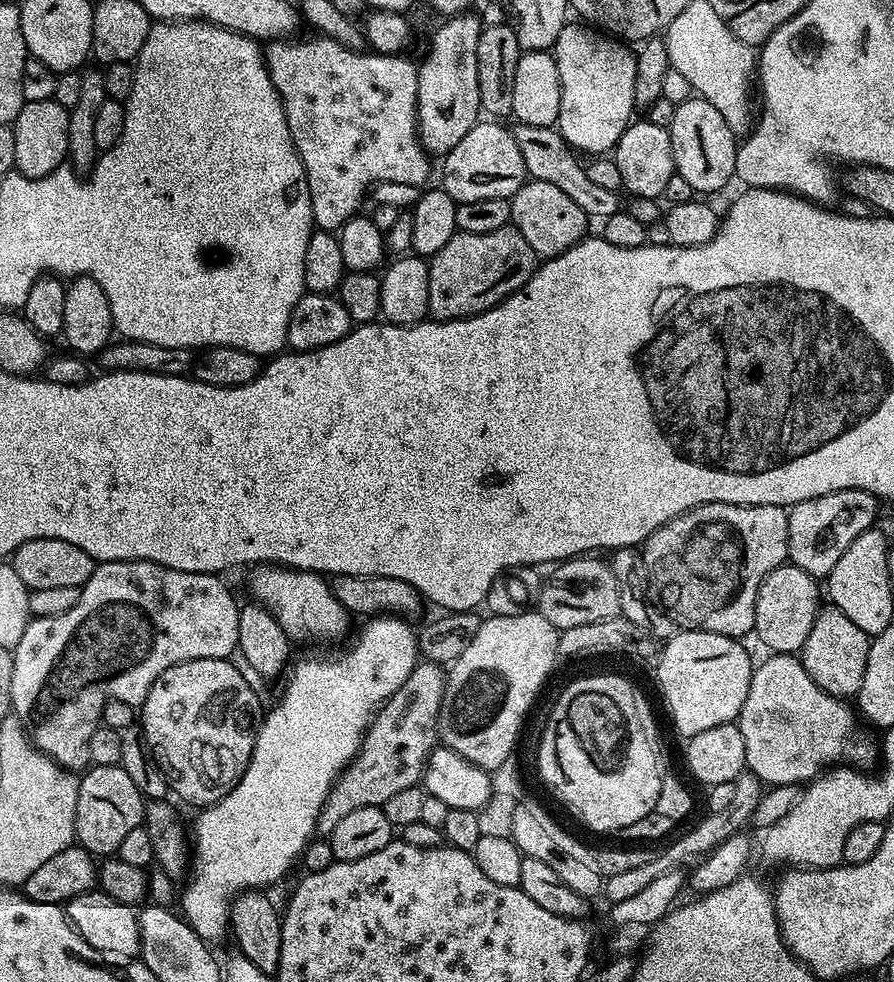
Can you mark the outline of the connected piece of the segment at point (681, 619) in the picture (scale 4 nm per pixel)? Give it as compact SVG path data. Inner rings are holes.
M717 500L713 504L699 504L697 508L691 508L688 512L684 512L680 516L674 517L670 522L663 524L658 530L654 530L644 541L642 551L644 554L644 577L648 580L648 595L651 603L665 616L669 616L676 624L677 629L744 638L747 632L749 635L756 627L754 606L762 582L775 568L782 567L788 560L788 512L778 504L723 504Z

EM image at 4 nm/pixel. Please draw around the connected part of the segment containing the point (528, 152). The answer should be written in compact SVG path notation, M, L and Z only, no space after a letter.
M517 123L513 127L513 132L518 150L522 153L522 160L531 179L553 183L558 187L558 190L565 191L578 206L581 206L589 219L603 220L610 214L622 210L622 202L620 204L619 198L621 195L617 191L594 184L588 178L585 167L581 164L579 166L575 160L577 157L570 151L555 127L538 127Z

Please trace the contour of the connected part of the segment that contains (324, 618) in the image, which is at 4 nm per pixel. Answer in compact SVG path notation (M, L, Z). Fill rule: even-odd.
M262 564L251 569L255 603L270 610L286 630L289 641L340 640L348 632L350 614L332 593L331 583L321 573L299 572L279 564Z

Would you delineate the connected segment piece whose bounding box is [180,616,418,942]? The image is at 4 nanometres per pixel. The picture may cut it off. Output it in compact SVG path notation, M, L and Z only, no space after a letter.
M377 616L369 619L365 624L368 625L357 634L356 641L345 652L336 652L333 656L322 657L321 660L316 656L312 656L309 660L300 660L297 664L295 661L291 665L290 671L287 673L287 676L289 675L288 681L284 684L284 693L281 694L280 701L269 712L267 709L262 723L257 727L256 745L254 746L254 754L248 763L248 769L242 774L242 778L232 788L230 794L223 796L216 804L207 805L201 811L204 813L197 818L196 832L194 828L194 867L187 877L187 880L189 879L188 885L185 886L184 893L180 896L180 904L184 907L182 909L184 919L205 942L220 940L224 935L226 937L229 935L232 902L240 893L249 890L267 889L267 884L278 883L295 866L296 859L304 852L304 847L311 842L312 836L315 837L317 835L316 823L320 817L322 806L344 769L351 764L357 752L360 751L360 744L363 742L369 726L376 719L376 713L383 707L384 701L389 700L398 690L398 686L402 686L402 682L406 682L406 678L410 678L410 674L416 669L418 663L418 636L409 621L398 616Z

